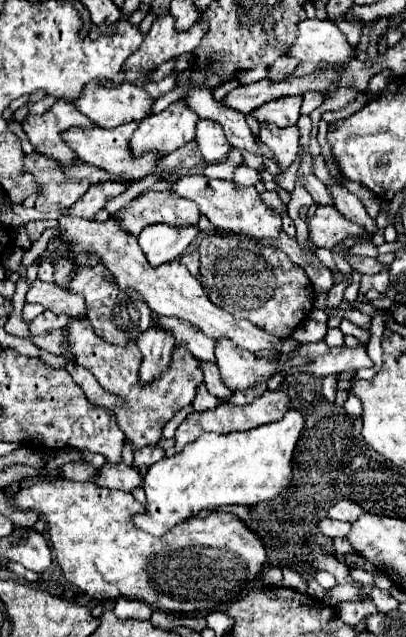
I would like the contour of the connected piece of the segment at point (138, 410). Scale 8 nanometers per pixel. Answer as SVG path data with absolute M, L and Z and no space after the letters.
M86 317L70 321L66 329L68 329L68 339L70 339L70 351L76 359L76 365L82 365L84 369L88 369L98 379L102 389L106 389L108 393L124 401L122 407L112 409L112 413L116 415L116 421L128 439L128 443L132 445L132 449L156 445L162 437L162 427L174 417L178 409L182 409L184 405L190 405L192 399L196 397L196 387L204 379L200 361L184 345L176 345L172 349L170 367L156 381L142 385L138 379L142 353L136 347L136 341L128 341L126 345L106 343L94 333Z

